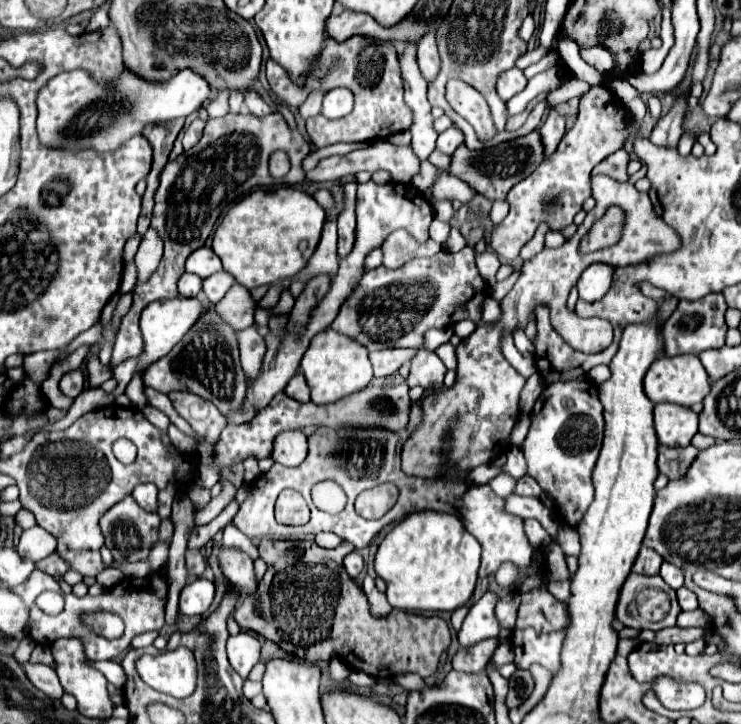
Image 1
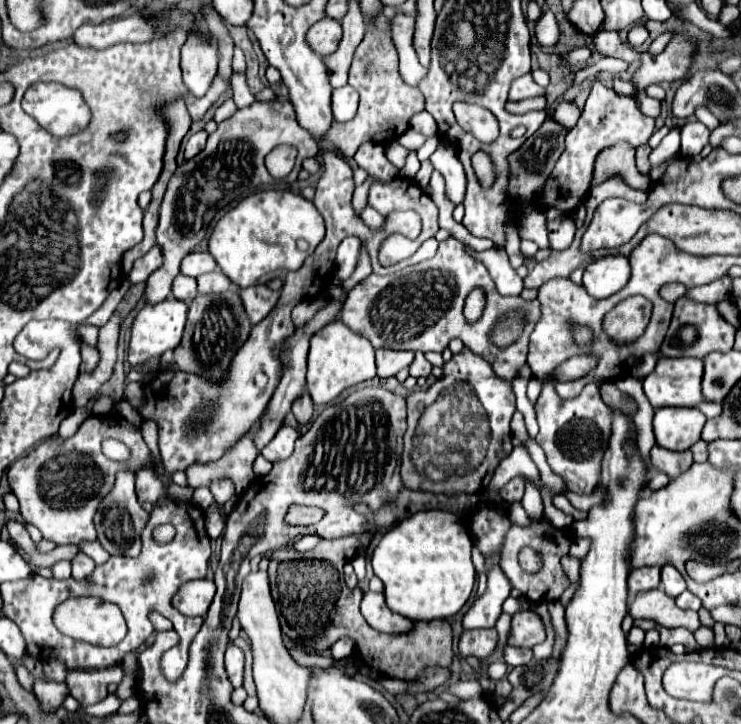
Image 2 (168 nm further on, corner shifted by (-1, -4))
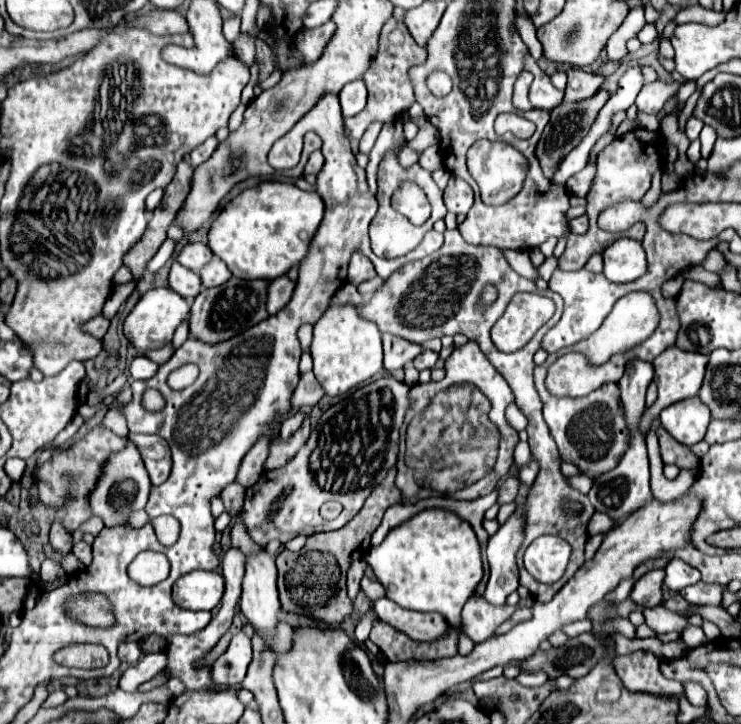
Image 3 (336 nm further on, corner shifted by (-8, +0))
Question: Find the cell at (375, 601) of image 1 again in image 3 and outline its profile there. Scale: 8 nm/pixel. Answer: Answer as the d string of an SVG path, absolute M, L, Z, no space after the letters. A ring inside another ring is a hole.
M381 598L373 602L373 608L377 610L377 616L393 626L395 630L407 634L409 638L417 642L431 642L447 634L449 622L439 612L413 612L397 606L389 598Z

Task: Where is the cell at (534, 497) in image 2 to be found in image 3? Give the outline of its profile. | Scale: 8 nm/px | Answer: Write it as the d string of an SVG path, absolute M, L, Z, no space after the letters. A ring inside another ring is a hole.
M517 442L515 446L515 464L521 468L523 464L527 464L531 460L531 450L527 442Z

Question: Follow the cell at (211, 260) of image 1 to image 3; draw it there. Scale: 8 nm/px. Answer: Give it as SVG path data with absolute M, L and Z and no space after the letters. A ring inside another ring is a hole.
M189 242L183 246L183 250L177 254L177 262L193 272L199 272L201 266L205 266L213 258L213 252L203 242Z

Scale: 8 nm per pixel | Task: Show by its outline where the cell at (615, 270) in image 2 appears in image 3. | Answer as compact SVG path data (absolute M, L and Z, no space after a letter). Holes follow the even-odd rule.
M619 238L617 242L613 242L603 252L603 260L605 260L603 274L615 284L633 282L647 270L645 250L641 242L633 238Z

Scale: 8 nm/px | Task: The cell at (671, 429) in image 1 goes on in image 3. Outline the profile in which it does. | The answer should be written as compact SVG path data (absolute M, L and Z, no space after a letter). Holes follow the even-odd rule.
M697 396L685 398L661 412L661 426L685 446L693 446L703 440L709 420L709 408Z

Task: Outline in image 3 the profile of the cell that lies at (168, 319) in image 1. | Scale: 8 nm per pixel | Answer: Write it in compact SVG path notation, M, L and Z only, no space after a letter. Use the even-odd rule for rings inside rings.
M153 288L145 292L135 308L129 312L129 316L123 322L123 334L127 340L137 348L137 350L149 350L149 348L159 348L165 346L165 342L171 342L175 328L183 318L189 316L189 304L185 298L181 298L177 292L171 288Z

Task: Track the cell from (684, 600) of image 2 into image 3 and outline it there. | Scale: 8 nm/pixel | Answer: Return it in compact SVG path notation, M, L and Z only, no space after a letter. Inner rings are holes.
M697 582L693 586L687 586L681 590L681 596L689 604L709 604L709 606L721 606L723 600L723 586L721 584L709 584L709 582Z

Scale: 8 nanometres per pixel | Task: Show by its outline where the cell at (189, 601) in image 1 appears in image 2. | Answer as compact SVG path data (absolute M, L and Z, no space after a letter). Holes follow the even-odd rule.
M194 580L186 582L174 596L174 608L180 610L184 616L204 616L210 608L210 602L214 598L216 586L212 580Z

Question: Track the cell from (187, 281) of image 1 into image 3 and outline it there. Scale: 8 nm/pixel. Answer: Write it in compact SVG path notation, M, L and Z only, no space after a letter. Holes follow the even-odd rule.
M173 262L169 272L169 288L175 290L183 298L195 298L201 292L201 278L197 272L183 268L181 264Z

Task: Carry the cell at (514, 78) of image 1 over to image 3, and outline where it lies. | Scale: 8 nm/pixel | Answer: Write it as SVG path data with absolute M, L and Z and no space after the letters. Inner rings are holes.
M525 54L525 70L535 74L535 80L529 90L529 100L531 100L533 108L551 112L555 106L559 106L563 102L563 92L551 84L549 76L537 66L537 62L533 60L531 54Z

